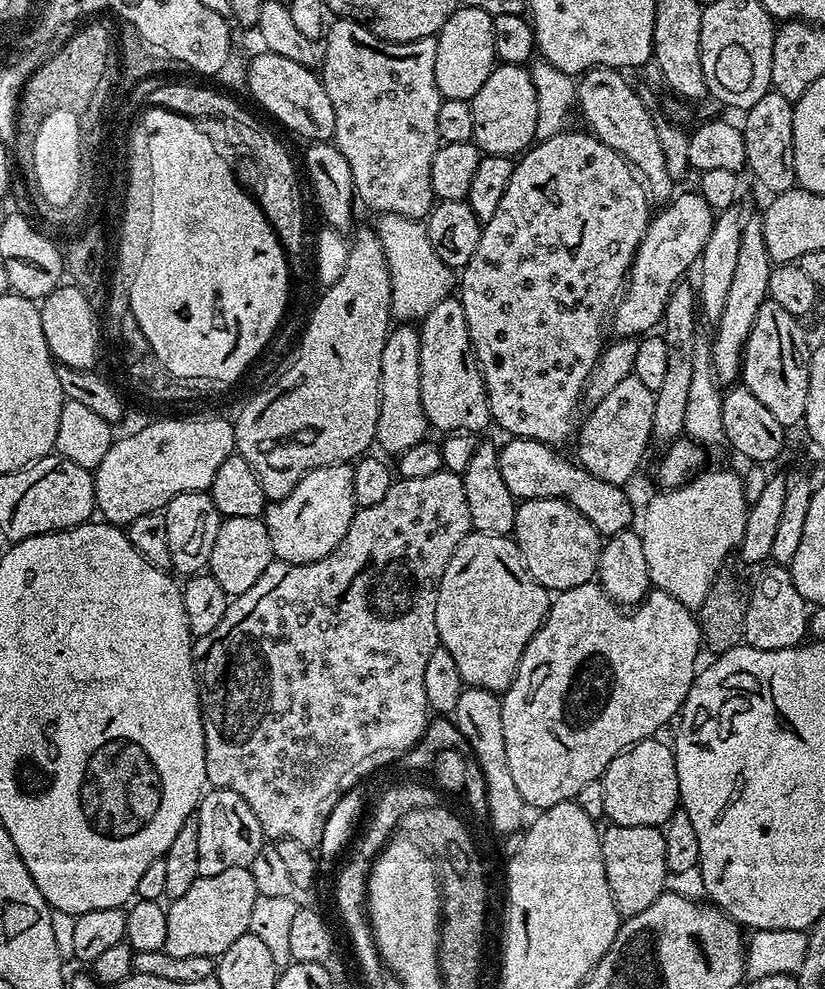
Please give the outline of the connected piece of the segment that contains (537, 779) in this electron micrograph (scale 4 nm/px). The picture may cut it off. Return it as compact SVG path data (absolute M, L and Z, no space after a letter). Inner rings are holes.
M596 582L555 593L554 599L549 603L544 625L534 634L534 638L530 638L520 659L514 682L509 686L508 691L503 693L500 702L502 735L506 737L506 762L510 762L510 775L514 777L514 786L518 786L518 794L522 794L525 805L529 809L543 810L558 802L575 801L582 786L586 786L586 782L594 782L603 777L606 766L610 766L610 762L617 754L624 752L640 740L655 737L659 733L656 731L663 724L668 724L671 720L673 723L684 706L684 699L688 696L690 686L696 680L698 671L696 659L699 658L700 652L702 653L702 637L699 619L694 615L693 609L683 608L670 594L652 590L639 604L627 608L608 597Z

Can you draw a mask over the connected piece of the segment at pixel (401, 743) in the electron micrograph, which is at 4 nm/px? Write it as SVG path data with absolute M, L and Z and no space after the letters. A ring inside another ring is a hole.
M441 470L430 474L430 478L410 478L409 480L397 479L390 486L390 491L386 494L386 498L382 498L382 502L378 502L369 508L357 508L354 518L350 522L350 530L346 530L346 538L342 538L340 545L329 555L322 557L321 560L315 560L309 564L291 564L285 560L273 559L270 566L266 566L266 570L262 570L262 578L258 578L258 582L254 582L254 586L250 586L250 590L246 590L246 594L235 597L229 603L226 614L222 614L222 622L218 622L218 626L214 626L214 630L209 636L199 637L192 645L192 662L196 665L196 679L200 690L200 717L204 723L204 741L206 742L206 778L208 784L212 788L221 788L222 790L234 790L234 794L242 797L250 806L250 810L254 810L254 818L258 818L258 822L262 826L265 837L269 841L293 840L299 844L307 846L319 845L322 838L322 830L326 826L326 818L330 818L330 812L334 810L334 806L346 793L357 787L363 776L371 774L375 768L380 768L383 764L392 764L399 756L407 757L415 748L417 742L422 738L422 734L428 728L430 719L430 709L426 702L426 662L430 662L430 654L434 654L434 650L440 643L438 638L438 626L434 622L434 610L436 609L436 595L438 594L438 586L442 574L446 570L446 562L450 562L450 558L454 554L454 550L468 537L468 533L472 531L472 523L470 522L470 506L466 506L466 490L464 489L464 477L458 472L449 472Z

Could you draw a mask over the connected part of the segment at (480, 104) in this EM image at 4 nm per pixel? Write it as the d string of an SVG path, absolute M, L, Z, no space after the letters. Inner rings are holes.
M497 63L470 103L474 114L472 140L481 153L516 158L536 140L538 94L534 94L532 74L525 65Z

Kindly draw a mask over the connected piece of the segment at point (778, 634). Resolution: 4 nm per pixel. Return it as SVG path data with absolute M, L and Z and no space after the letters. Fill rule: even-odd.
M772 562L757 572L760 573L757 574L756 581L750 584L748 592L744 644L758 650L795 648L807 637L804 635L808 632L809 605L802 594L798 594L798 586L794 586L791 571L785 565Z

